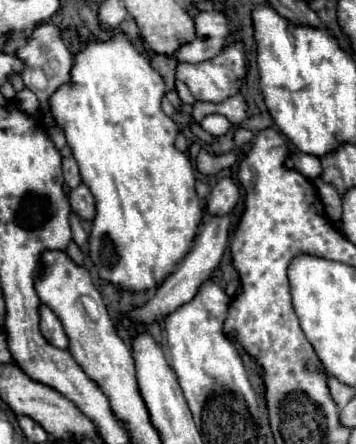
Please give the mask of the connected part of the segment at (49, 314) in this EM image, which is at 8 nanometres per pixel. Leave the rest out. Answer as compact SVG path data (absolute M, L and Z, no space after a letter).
M42 304L42 308L40 308L40 332L44 334L48 344L52 344L60 350L68 348L68 336L64 332L58 316L46 304Z

